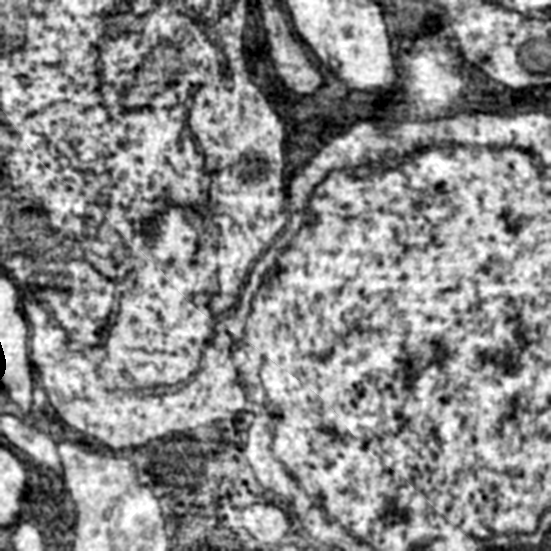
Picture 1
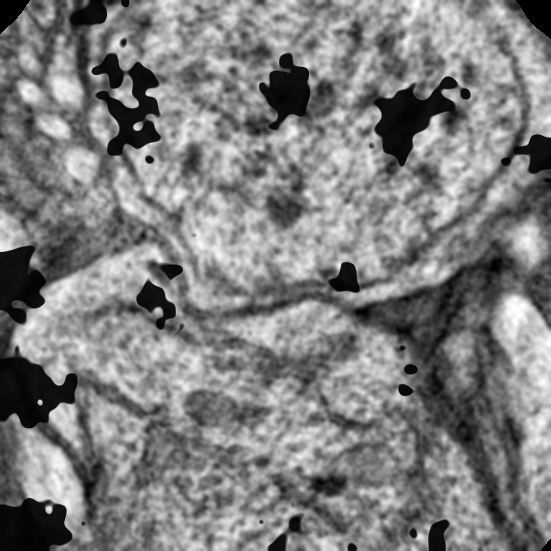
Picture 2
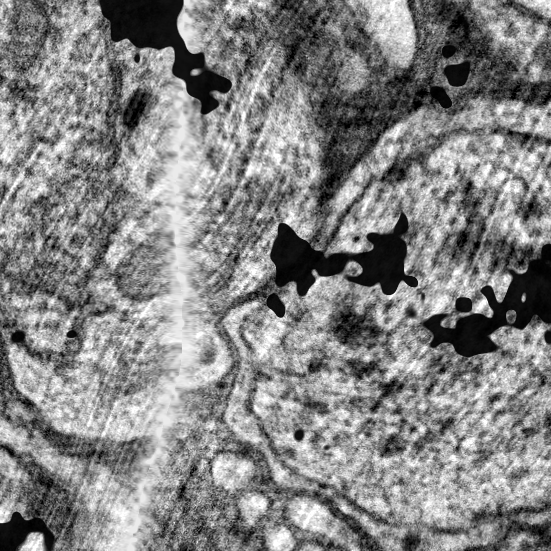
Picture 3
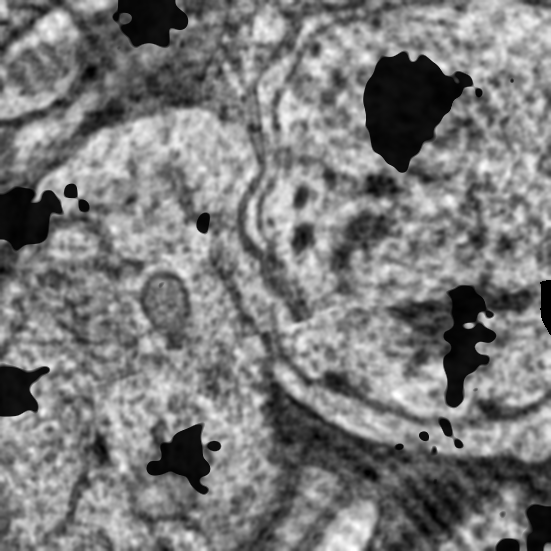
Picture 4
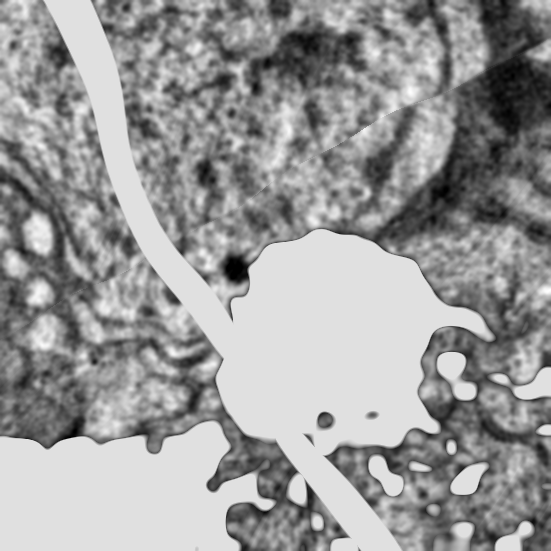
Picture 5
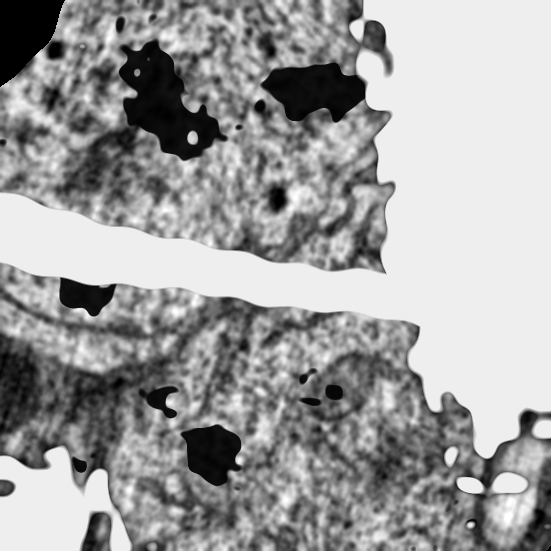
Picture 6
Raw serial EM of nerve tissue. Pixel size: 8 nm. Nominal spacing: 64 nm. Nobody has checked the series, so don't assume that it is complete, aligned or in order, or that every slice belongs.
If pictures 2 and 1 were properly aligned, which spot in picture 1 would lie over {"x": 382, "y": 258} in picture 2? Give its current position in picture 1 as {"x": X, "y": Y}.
{"x": 353, "y": 185}

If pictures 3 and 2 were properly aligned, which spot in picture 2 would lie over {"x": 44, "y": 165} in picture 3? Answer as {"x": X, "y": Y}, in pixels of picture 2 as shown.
{"x": 224, "y": 529}

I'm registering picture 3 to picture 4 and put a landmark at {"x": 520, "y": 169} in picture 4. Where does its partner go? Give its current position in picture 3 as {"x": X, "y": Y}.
{"x": 471, "y": 398}

